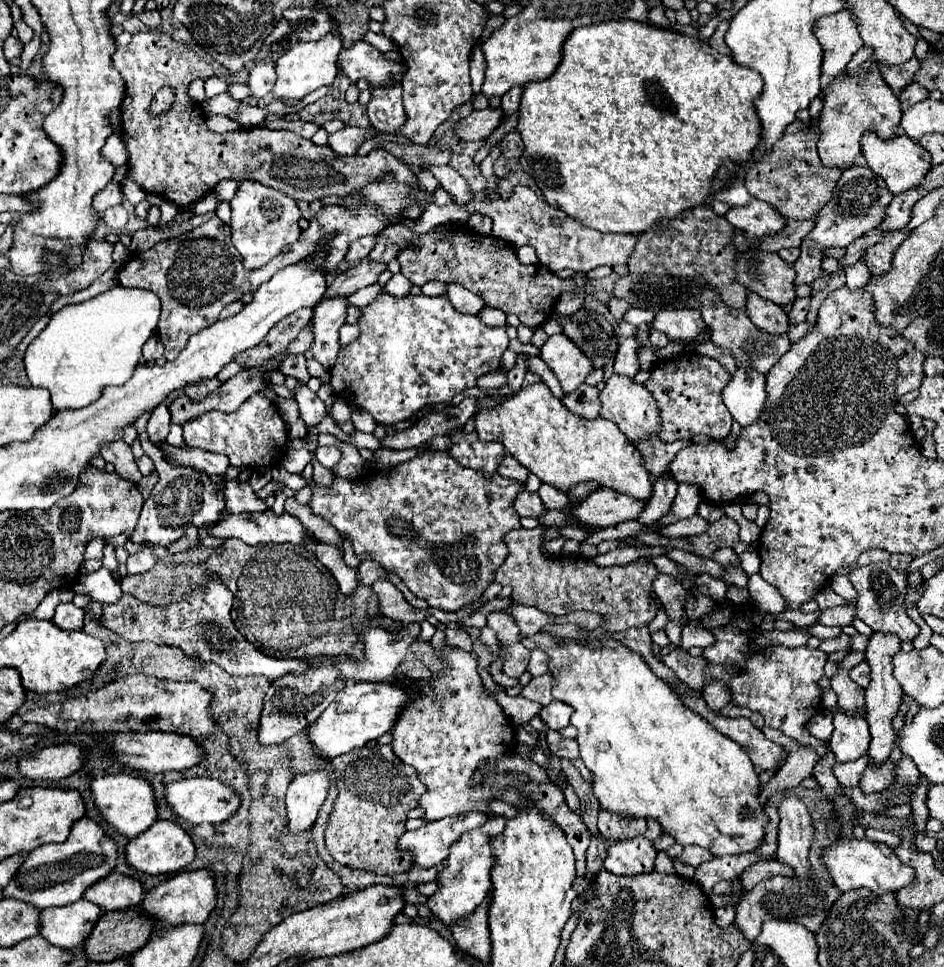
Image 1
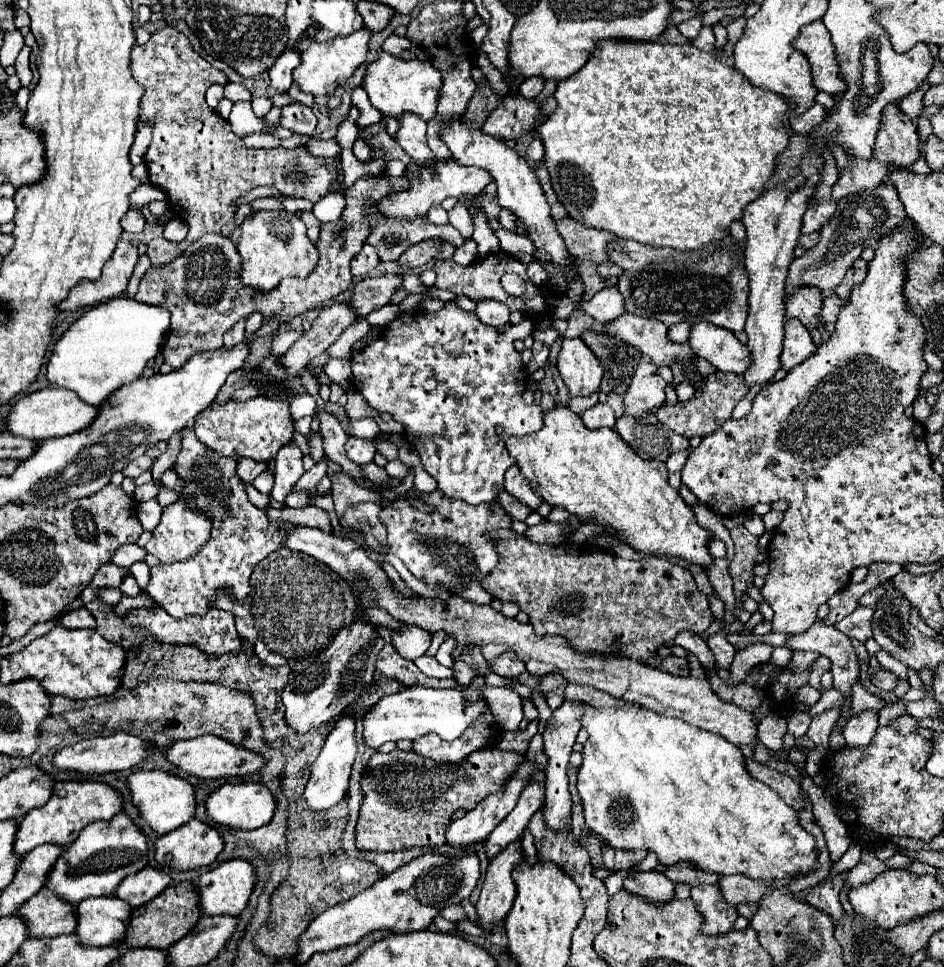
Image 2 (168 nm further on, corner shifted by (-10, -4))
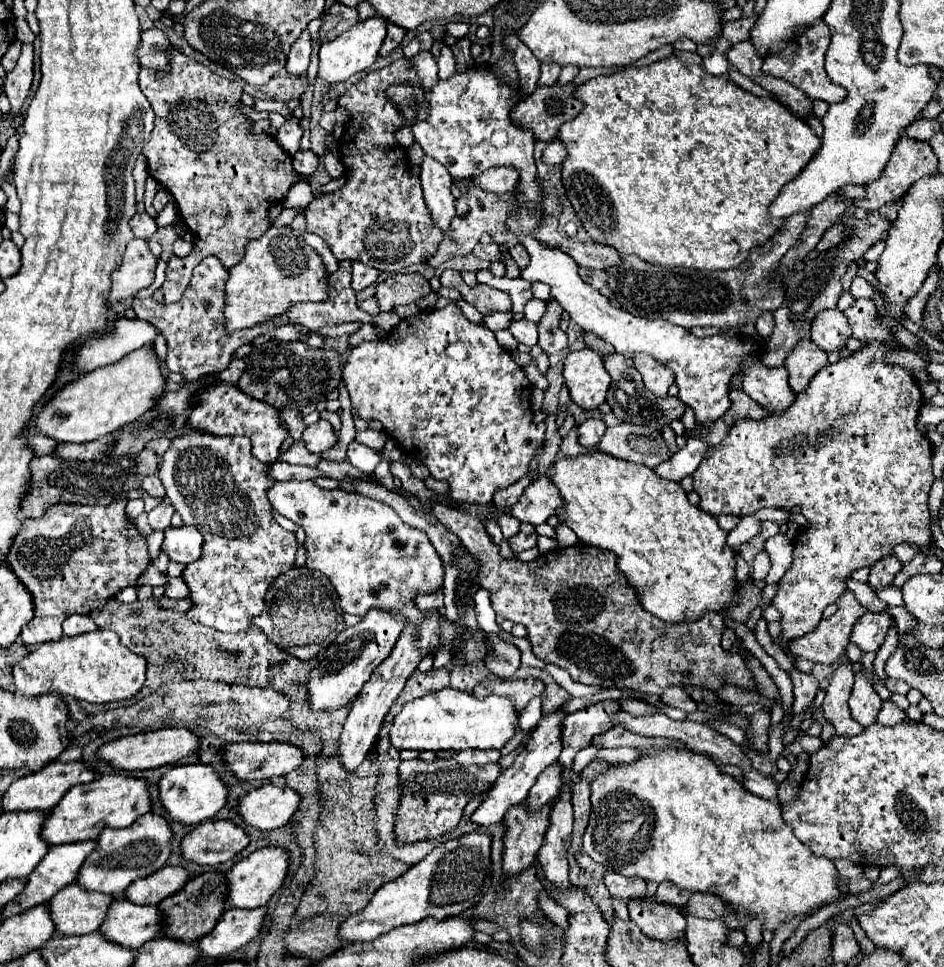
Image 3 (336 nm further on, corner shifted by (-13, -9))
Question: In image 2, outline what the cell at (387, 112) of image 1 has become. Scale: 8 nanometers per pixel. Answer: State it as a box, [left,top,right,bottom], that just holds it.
[397,113,435,169]

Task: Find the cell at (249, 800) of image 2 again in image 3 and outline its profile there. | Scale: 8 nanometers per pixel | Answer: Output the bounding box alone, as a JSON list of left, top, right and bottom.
[238,784,300,830]

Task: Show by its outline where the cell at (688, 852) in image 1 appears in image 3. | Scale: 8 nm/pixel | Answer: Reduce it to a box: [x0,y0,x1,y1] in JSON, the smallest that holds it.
[654,882,692,906]

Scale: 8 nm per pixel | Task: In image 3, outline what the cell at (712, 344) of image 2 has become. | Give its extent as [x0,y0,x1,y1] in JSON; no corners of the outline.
[740,358,794,412]

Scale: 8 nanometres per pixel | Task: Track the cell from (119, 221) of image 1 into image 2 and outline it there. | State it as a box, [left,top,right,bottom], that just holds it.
[121,209,145,235]

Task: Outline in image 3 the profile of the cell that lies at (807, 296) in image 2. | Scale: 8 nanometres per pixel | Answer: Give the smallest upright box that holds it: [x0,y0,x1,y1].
[810,308,850,352]

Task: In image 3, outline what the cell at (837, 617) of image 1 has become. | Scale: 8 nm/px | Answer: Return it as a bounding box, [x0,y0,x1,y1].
[850,612,894,652]

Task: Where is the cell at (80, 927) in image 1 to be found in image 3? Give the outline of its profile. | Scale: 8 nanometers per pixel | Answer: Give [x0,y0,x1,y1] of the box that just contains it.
[100,898,162,950]

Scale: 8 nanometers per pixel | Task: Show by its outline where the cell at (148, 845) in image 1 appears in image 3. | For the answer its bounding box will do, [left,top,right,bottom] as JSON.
[180,820,248,866]

